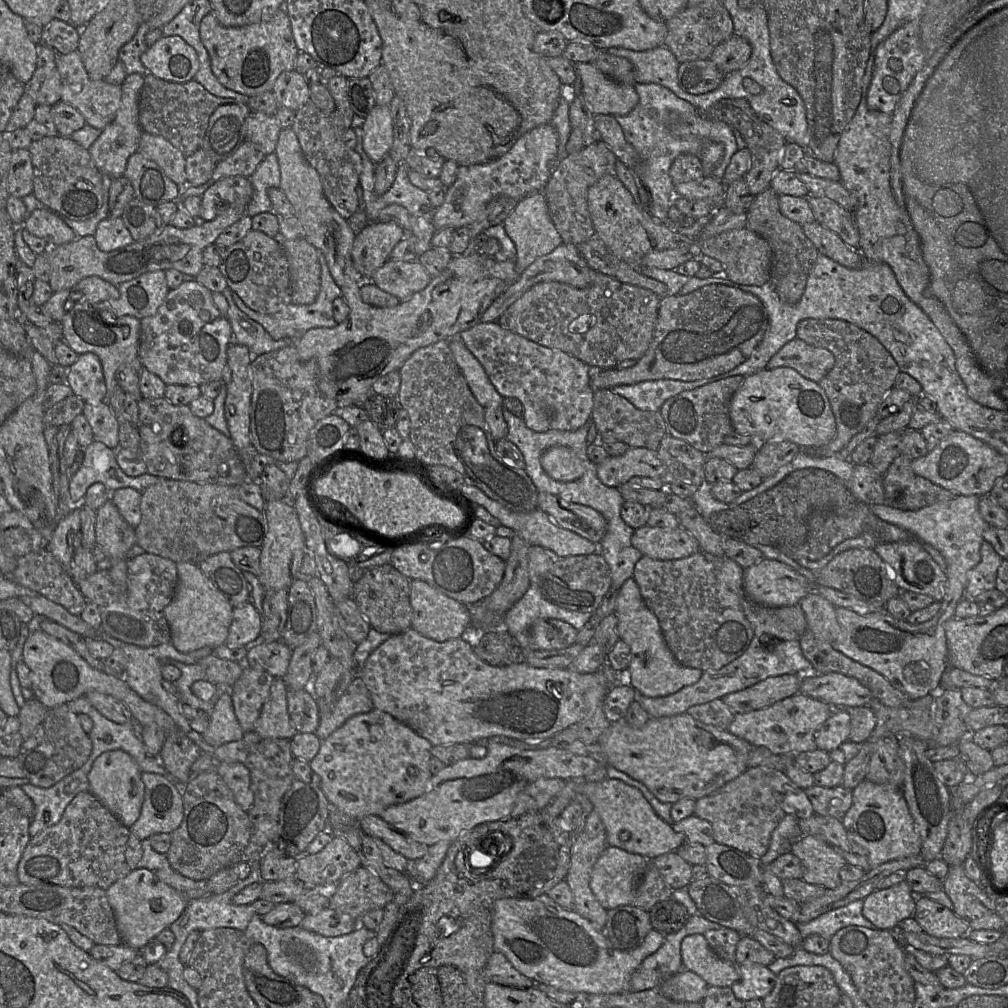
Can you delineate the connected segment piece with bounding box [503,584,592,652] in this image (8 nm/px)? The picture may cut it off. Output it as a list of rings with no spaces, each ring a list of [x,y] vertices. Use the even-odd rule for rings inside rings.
[[[530,584],[523,597],[518,600],[504,615],[503,628],[518,641],[519,645],[525,652],[535,651],[530,650],[529,648],[529,630],[537,619],[545,618],[562,620],[572,625],[576,630],[580,630],[589,621],[591,616],[592,613],[581,613],[578,611],[564,609],[549,602],[542,596],[536,584]]]

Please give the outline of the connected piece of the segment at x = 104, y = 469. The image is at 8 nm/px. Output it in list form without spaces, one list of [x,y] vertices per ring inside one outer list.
[[[94,440],[85,447],[82,462],[69,481],[69,493],[73,503],[83,503],[87,489],[94,483],[103,483],[111,491],[120,488],[134,488],[143,491],[164,478],[145,473],[128,476],[119,467],[115,450]]]

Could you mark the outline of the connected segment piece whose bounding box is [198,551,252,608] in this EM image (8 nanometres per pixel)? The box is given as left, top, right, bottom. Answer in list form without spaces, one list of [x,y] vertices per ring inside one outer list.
[[[228,551],[208,556],[198,567],[233,608],[250,603],[251,585]]]

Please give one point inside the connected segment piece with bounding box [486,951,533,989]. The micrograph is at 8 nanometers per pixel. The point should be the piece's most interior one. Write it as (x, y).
(499, 970)

